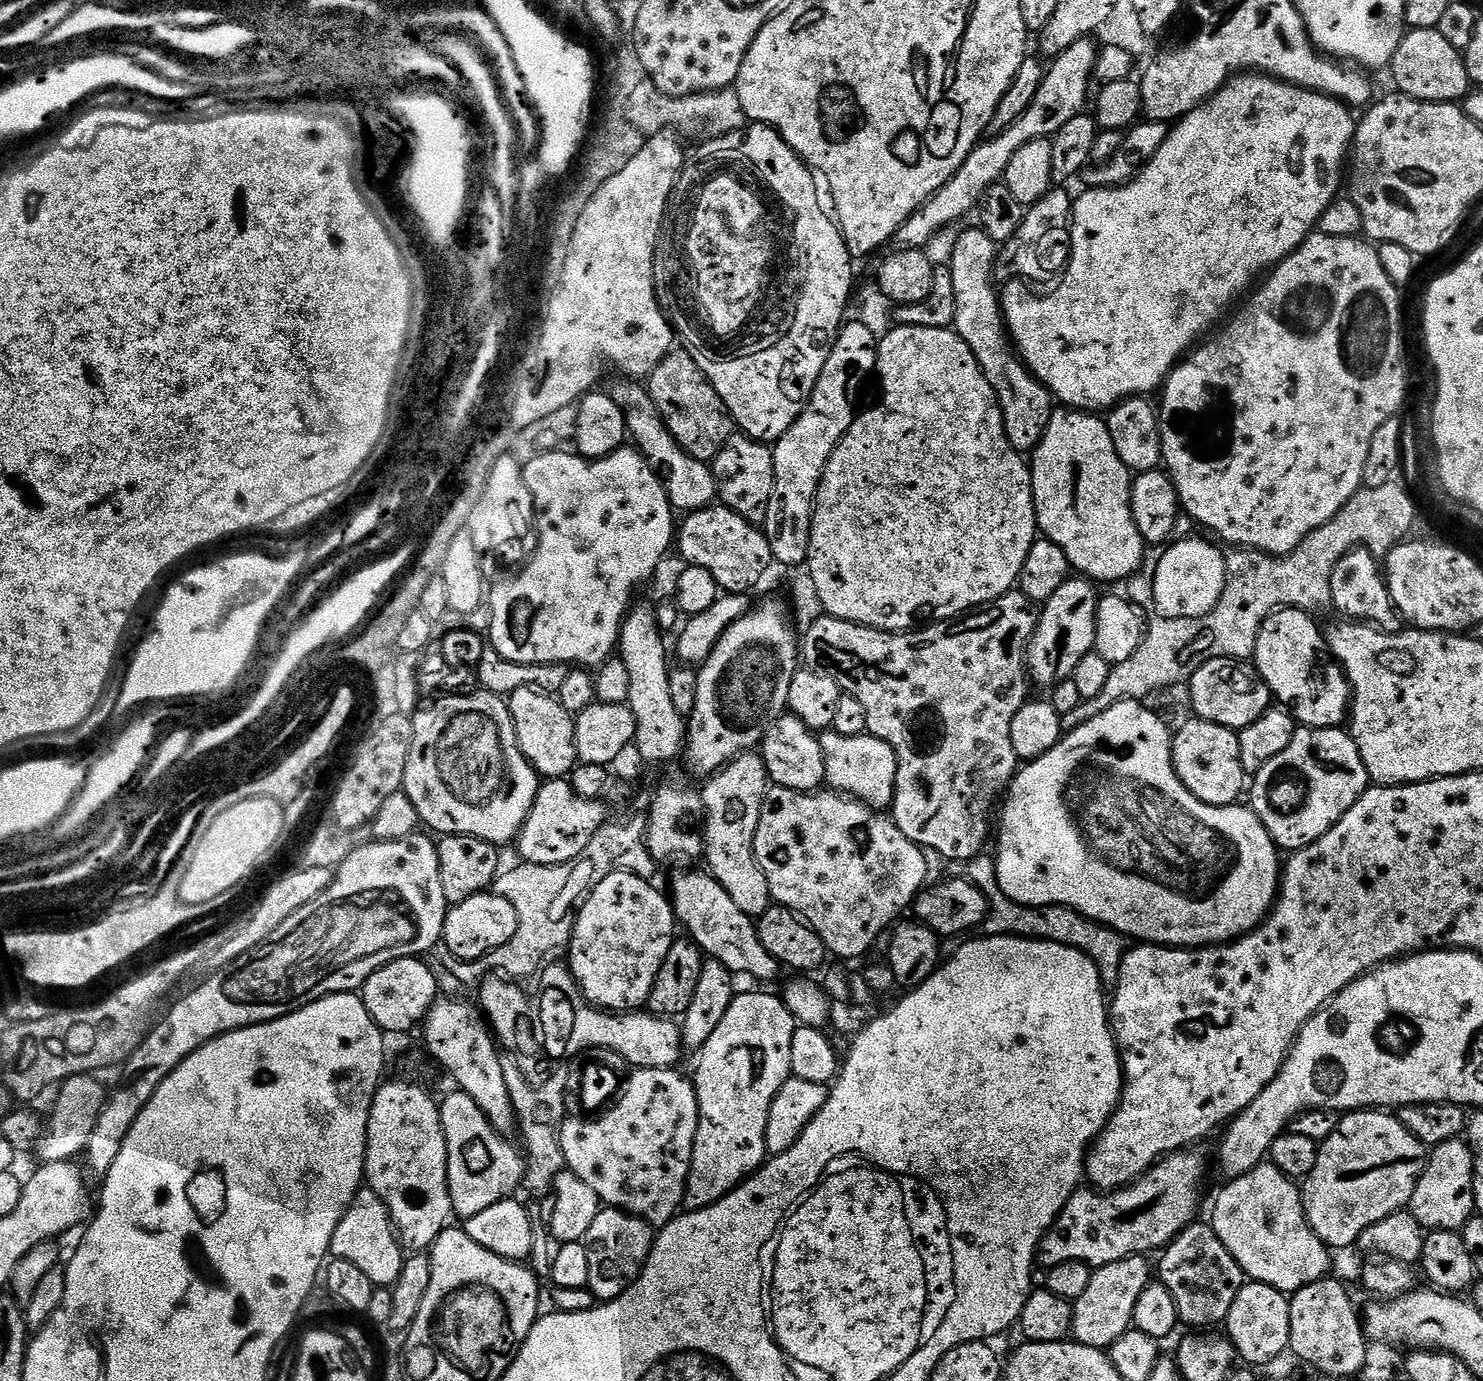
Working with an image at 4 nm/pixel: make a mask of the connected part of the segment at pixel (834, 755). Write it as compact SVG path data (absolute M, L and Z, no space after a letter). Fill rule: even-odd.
M831 730L819 733L818 739L824 751L824 778L829 789L839 790L872 810L884 810L891 805L896 793L896 755L889 744L871 734L846 738Z

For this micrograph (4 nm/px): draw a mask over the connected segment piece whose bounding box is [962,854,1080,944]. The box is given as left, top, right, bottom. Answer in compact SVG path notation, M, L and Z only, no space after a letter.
M981 854L974 860L967 861L963 865L963 879L969 880L974 886L978 886L984 891L988 898L989 913L982 928L989 936L1023 936L1025 938L1035 938L1037 940L1053 940L1060 938L1060 944L1065 944L1068 940L1078 934L1078 917L1080 913L1072 908L1062 908L1053 906L1051 908L1028 908L1024 904L1015 904L1005 892L1000 889L996 881L996 865L991 859L987 860L987 855Z

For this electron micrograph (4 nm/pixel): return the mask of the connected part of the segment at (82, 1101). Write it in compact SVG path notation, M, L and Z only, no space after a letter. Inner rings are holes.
M92 1074L72 1076L59 1085L60 1097L52 1108L52 1117L47 1117L46 1127L34 1149L43 1163L75 1161L90 1142L90 1134L94 1134L94 1126L103 1114L106 1103L106 1091L96 1078Z

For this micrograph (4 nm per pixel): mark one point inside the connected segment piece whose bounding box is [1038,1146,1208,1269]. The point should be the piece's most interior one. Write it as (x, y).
(1095, 1228)

